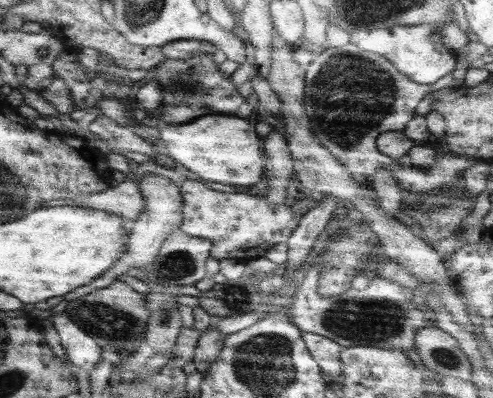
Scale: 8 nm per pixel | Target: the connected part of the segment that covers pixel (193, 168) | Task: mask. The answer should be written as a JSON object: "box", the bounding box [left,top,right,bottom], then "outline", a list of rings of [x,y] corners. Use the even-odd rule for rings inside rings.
{"box":[157,115,265,186],"outline":[[[207,115],[189,124],[163,125],[157,136],[165,144],[165,154],[197,178],[231,186],[249,186],[263,180],[265,164],[264,138],[257,136],[253,127],[243,118]]]}

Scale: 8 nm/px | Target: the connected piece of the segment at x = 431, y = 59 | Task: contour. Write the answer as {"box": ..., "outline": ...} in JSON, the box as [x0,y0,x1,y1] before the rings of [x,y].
{"box":[349,12,456,84],"outline":[[[453,12],[447,14],[443,22],[437,24],[418,24],[409,27],[393,26],[383,29],[357,28],[351,30],[349,42],[364,52],[385,58],[397,72],[407,80],[417,84],[433,84],[455,67],[456,58],[452,51],[441,42],[441,29],[447,23],[454,22]]]}

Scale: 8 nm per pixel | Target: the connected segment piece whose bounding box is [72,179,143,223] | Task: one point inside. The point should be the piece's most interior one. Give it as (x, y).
(124, 199)

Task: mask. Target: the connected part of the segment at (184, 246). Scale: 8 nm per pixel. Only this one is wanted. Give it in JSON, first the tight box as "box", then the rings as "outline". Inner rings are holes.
{"box":[127,229,211,291],"outline":[[[173,229],[165,240],[163,240],[157,254],[155,254],[151,262],[143,264],[141,268],[130,267],[127,269],[127,274],[141,280],[147,284],[150,291],[157,291],[162,286],[169,286],[172,288],[191,290],[195,282],[201,280],[207,274],[205,272],[205,260],[209,256],[211,242],[193,238],[179,229]]]}

